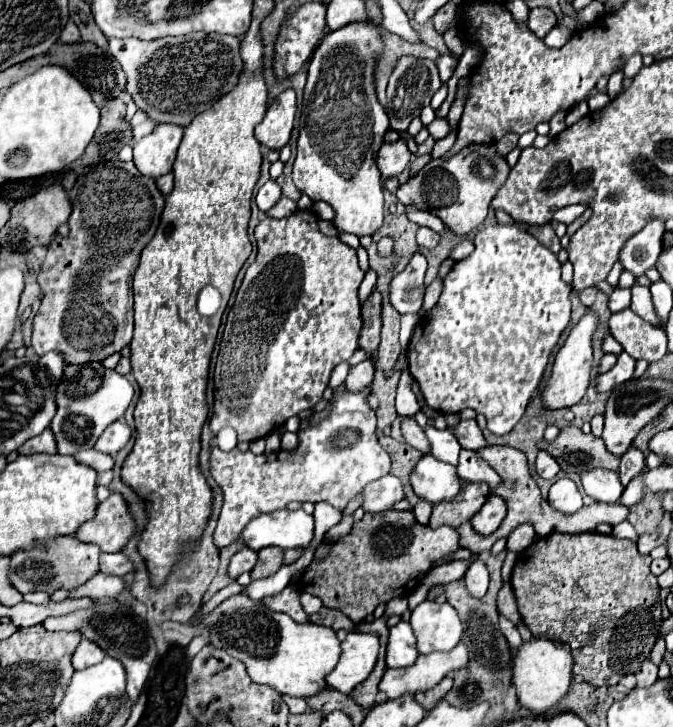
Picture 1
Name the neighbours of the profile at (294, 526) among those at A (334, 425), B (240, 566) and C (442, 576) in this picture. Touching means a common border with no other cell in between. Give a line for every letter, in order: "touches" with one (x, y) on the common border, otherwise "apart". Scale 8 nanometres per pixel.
A: touches (259, 516)
B: touches (251, 548)
C: apart

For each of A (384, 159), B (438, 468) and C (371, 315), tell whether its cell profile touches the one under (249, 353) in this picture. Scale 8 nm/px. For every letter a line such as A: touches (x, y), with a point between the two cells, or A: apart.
A: apart
B: apart
C: touches (361, 326)

